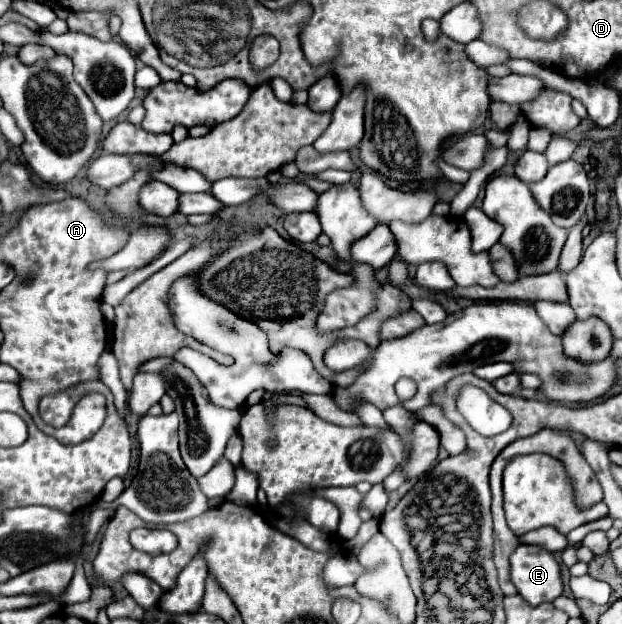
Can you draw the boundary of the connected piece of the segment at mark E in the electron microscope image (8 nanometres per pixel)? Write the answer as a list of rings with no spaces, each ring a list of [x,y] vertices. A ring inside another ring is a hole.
[[[520,545],[510,557],[510,575],[518,593],[538,605],[562,595],[560,565],[552,553],[534,545]]]

